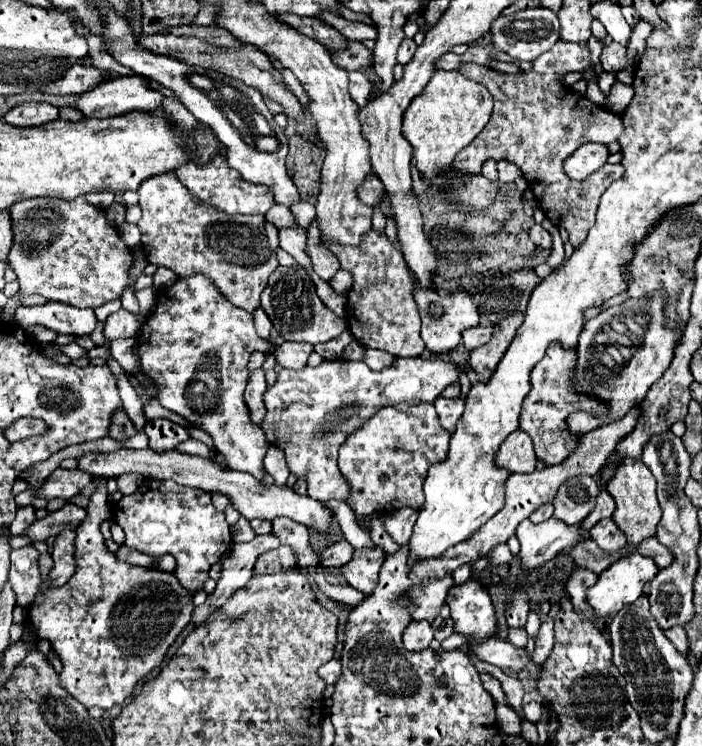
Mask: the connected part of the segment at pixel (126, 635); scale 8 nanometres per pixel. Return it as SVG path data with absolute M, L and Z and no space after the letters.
M96 479L96 483L98 491L90 497L90 505L86 509L88 515L84 523L76 529L76 573L66 585L38 593L28 607L28 619L30 627L34 627L36 631L36 637L48 639L54 653L60 655L60 685L88 709L112 709L116 705L122 705L134 693L136 683L140 683L164 661L176 637L190 623L194 603L192 595L184 591L178 579L174 579L174 573L160 573L146 567L122 563L114 557L112 551L106 549L104 537L100 533L100 523L112 515L106 503L108 479Z

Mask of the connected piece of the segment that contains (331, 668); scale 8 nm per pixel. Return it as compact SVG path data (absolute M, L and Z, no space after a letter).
M332 659L332 661L328 661L326 665L322 665L318 669L318 675L324 679L326 685L334 685L338 681L338 675L342 673L340 669L342 669L342 665L338 663L338 659Z

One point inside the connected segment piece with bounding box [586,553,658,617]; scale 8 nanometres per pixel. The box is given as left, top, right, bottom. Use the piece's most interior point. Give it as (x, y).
(620, 584)

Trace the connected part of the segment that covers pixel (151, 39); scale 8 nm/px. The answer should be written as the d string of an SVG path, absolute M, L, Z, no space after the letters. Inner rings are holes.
M182 25L182 27L168 27L166 31L158 31L154 35L140 33L138 47L146 49L154 55L168 55L186 65L198 65L208 71L218 71L232 79L244 81L246 85L258 89L262 95L282 103L282 107L286 107L288 117L302 119L302 115L304 115L304 109L298 107L298 99L294 99L294 95L290 95L290 91L286 91L286 87L282 87L282 75L276 75L276 71L272 69L272 63L266 59L266 55L262 51L258 51L254 45L248 45L248 43L240 45L240 41L234 39L234 35L222 27Z

